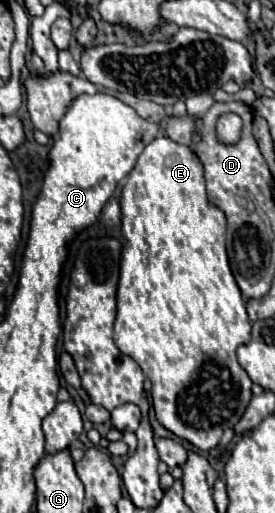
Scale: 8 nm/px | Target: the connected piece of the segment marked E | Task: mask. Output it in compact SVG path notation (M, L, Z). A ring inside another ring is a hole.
M157 137L139 155L137 165L133 167L133 171L129 173L129 177L123 183L121 213L123 213L121 215L121 221L123 221L121 231L125 237L125 245L123 245L123 255L121 255L121 275L119 275L119 289L117 289L116 295L117 313L113 327L113 341L119 347L119 351L129 355L131 359L135 359L139 363L139 367L143 369L143 373L149 377L149 381L152 383L151 401L157 421L165 429L175 433L179 439L189 441L197 449L203 449L203 451L213 449L219 445L223 431L235 427L235 423L245 413L245 409L251 401L251 385L253 385L249 375L237 363L237 347L251 339L251 323L249 323L249 317L245 311L245 301L241 297L241 291L239 291L239 287L231 275L231 269L229 269L225 245L226 217L221 209L213 207L207 201L203 165L201 165L199 157L189 147L179 145L179 143L171 141L169 137Z

